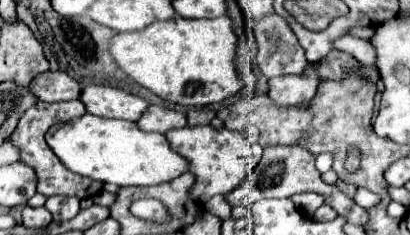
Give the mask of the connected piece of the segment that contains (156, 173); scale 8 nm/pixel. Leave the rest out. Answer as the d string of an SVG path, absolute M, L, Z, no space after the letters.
M82 115L46 135L50 149L58 159L78 175L90 177L102 183L126 185L160 185L168 183L188 171L188 159L176 153L162 133L146 133L132 121L104 119L96 115Z

